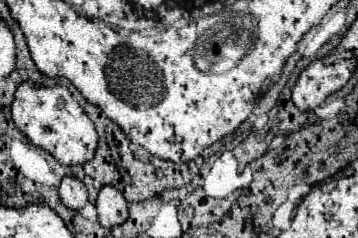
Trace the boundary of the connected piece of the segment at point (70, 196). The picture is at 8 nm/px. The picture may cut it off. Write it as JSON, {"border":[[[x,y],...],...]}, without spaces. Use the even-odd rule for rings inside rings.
{"border":[[[66,175],[62,179],[62,183],[58,187],[58,195],[60,195],[62,203],[74,211],[80,211],[88,201],[88,193],[86,193],[84,183],[72,175]]]}

